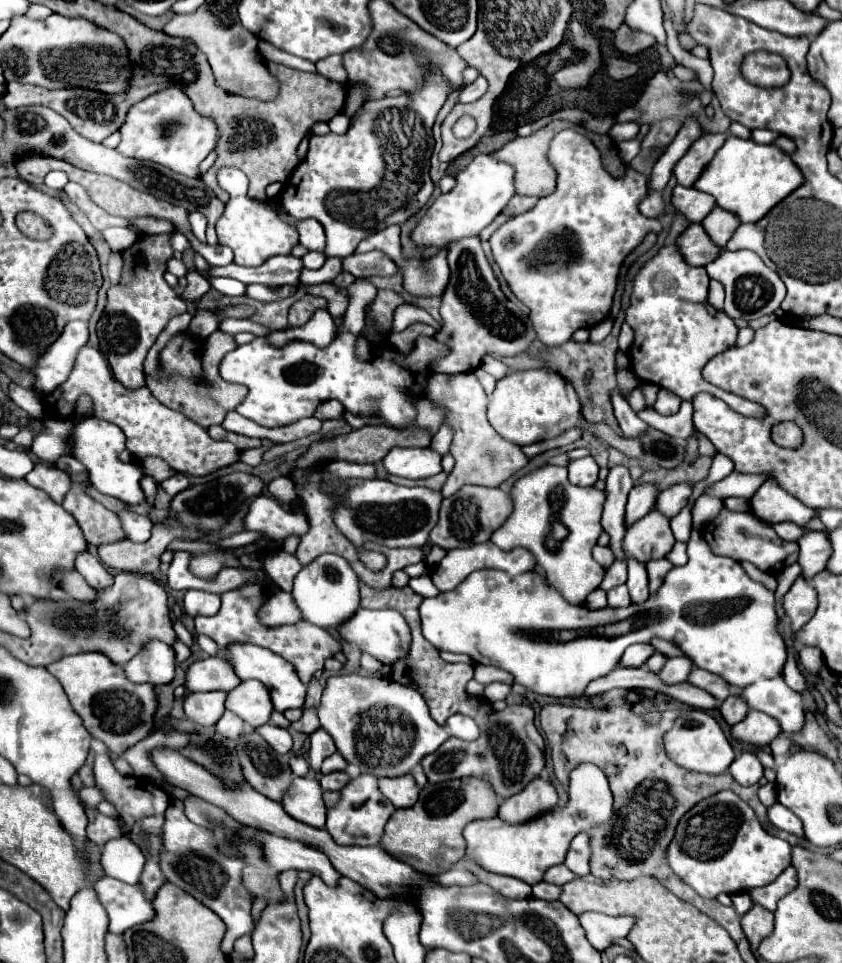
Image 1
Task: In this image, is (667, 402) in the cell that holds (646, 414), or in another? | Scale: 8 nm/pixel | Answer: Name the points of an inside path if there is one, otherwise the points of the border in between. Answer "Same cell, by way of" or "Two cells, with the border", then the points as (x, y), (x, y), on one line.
Two cells, with the border (653, 408), (658, 414), (671, 416), (680, 411), (681, 402), (683, 401)

